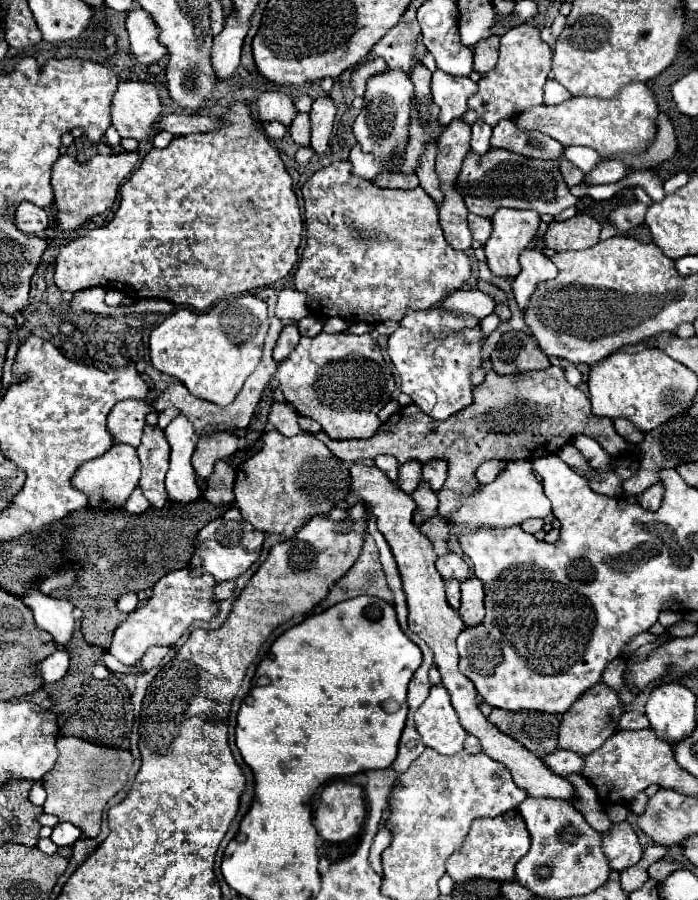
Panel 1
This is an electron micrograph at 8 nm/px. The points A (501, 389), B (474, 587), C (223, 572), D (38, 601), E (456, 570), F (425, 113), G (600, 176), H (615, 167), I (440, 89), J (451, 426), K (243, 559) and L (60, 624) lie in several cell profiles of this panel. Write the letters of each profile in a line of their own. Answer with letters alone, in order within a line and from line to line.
A J
B
C K
D L
E
F
G H
I

